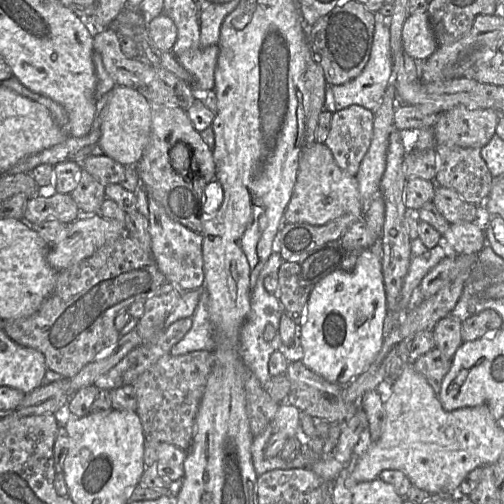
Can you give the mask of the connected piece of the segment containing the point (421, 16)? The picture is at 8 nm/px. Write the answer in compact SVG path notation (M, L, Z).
M427 12L408 15L402 29L402 46L418 62L435 52L438 44Z

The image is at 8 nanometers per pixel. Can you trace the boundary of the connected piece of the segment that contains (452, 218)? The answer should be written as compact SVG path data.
M437 186L432 200L449 224L465 221L476 222L478 207L465 201L456 191Z

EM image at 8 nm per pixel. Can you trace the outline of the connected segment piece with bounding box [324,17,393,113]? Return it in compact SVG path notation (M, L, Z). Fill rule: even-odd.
M391 17L385 18L384 22L375 22L371 53L366 66L355 79L342 85L327 86L325 109L333 113L351 105L359 105L375 113L389 83L393 68L390 48L390 24Z

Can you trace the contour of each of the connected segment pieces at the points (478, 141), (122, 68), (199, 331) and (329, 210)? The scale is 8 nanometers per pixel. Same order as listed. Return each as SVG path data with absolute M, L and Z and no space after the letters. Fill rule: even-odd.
M454 107L440 114L434 126L436 144L481 149L495 135L499 117L493 109Z
M107 28L95 30L93 35L94 52L98 52L103 65L116 85L147 88L155 77L153 67L145 59L130 59L120 46L120 35Z
M202 287L198 305L192 318L192 326L183 339L175 344L170 353L172 355L183 355L193 351L215 349L215 337L213 335L213 324L208 312L209 295L205 287Z
M316 141L301 152L297 179L284 220L286 223L319 226L347 213L364 217L357 180L355 176L348 175L338 167L326 145Z

